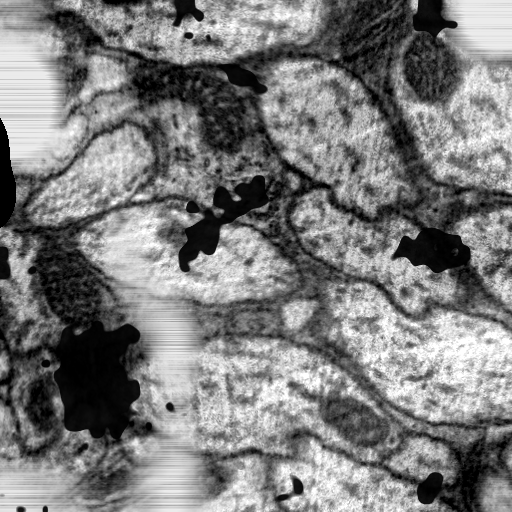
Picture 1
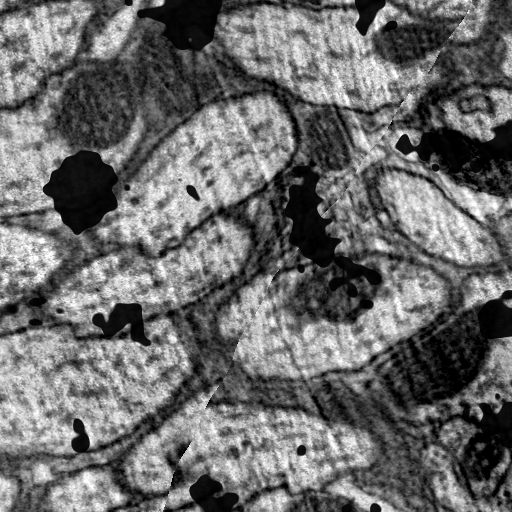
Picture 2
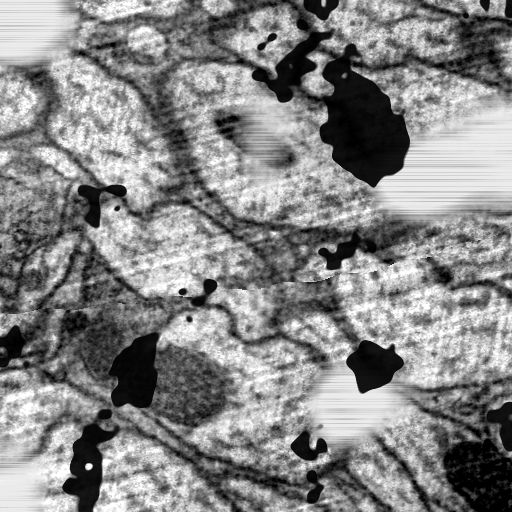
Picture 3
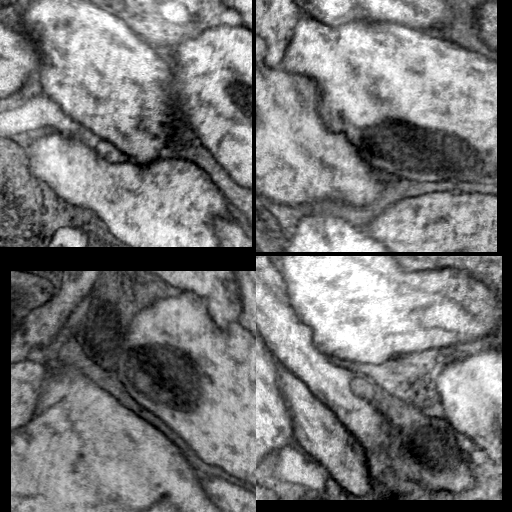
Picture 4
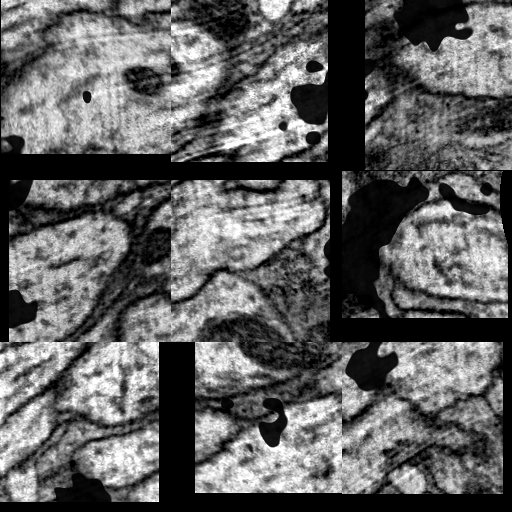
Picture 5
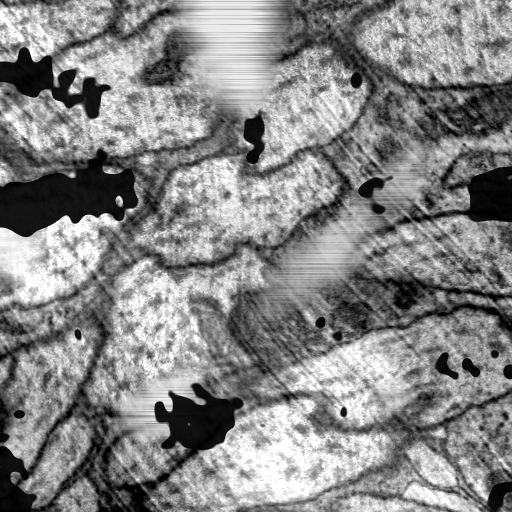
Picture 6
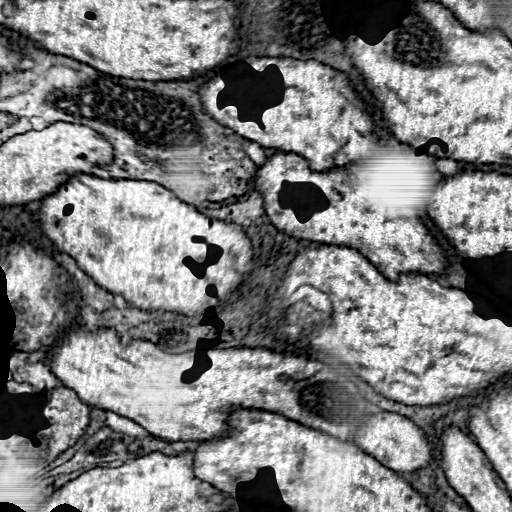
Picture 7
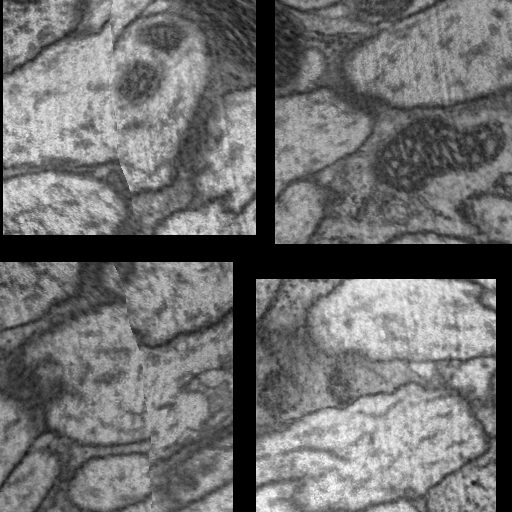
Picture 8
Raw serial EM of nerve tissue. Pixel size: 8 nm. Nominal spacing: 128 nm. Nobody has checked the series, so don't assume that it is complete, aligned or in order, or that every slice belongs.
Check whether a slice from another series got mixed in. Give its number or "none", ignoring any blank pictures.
none

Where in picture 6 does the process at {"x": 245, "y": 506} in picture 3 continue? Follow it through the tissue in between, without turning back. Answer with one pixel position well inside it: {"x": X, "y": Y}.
{"x": 147, "y": 456}

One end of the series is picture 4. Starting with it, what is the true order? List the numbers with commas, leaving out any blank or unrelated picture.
4, 3, 5, 6, 8, 7, 1, 2

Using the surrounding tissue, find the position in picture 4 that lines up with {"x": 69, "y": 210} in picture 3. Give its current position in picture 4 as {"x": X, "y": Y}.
{"x": 89, "y": 183}

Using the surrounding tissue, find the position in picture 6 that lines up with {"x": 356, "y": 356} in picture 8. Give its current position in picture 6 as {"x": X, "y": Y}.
{"x": 361, "y": 303}

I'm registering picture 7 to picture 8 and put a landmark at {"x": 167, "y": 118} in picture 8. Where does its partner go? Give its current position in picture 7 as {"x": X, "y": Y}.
{"x": 369, "y": 80}

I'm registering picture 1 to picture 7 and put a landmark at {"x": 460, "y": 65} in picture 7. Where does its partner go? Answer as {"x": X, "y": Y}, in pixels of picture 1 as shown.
{"x": 451, "y": 85}

